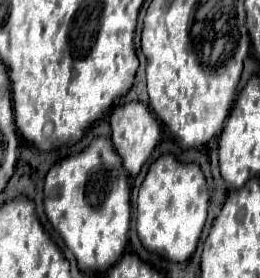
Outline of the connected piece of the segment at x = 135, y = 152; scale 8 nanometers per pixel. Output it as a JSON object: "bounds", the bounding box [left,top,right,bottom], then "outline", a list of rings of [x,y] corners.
{"bounds":[109,101,161,175],"outline":[[[129,101],[111,111],[109,123],[113,133],[111,141],[119,149],[123,165],[127,165],[131,175],[137,175],[161,139],[159,119],[151,113],[149,105]]]}

